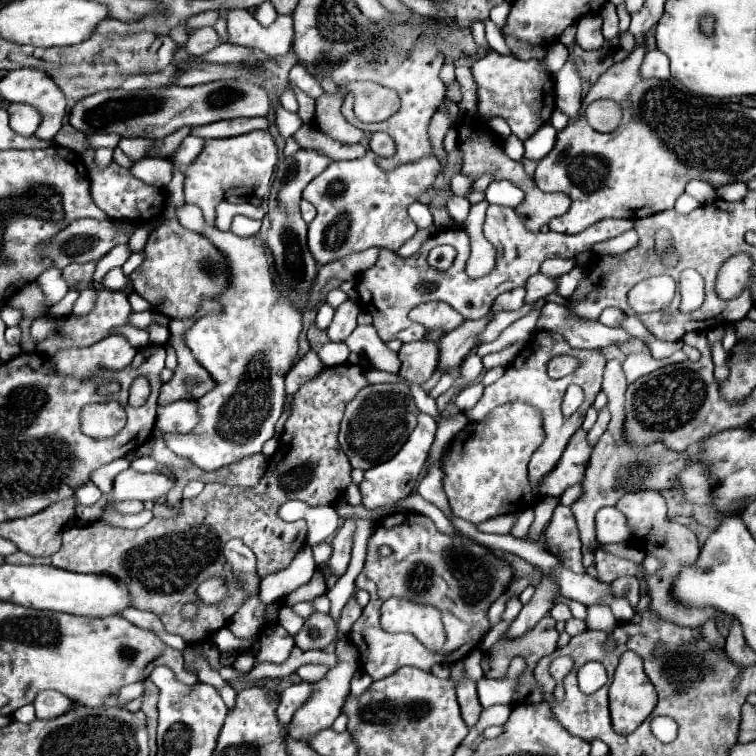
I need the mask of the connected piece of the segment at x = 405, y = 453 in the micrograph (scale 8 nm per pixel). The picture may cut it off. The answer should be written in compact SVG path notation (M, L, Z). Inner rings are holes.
M420 413L418 415L418 425L416 429L410 433L406 445L386 463L380 463L378 467L372 467L364 473L364 481L360 483L360 493L362 493L362 505L368 511L378 511L382 509L384 515L392 515L396 513L396 505L402 497L408 497L420 479L420 471L426 463L430 445L434 443L434 433L432 433L432 417Z

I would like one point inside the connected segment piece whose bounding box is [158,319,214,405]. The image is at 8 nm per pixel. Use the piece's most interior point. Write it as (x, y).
(190, 378)

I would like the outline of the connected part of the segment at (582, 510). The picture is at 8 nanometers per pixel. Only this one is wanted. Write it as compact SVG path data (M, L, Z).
M608 361L606 363L606 369L604 369L604 383L602 383L602 391L608 395L608 409L612 413L612 419L608 423L608 429L606 433L602 435L602 439L596 443L594 451L592 451L592 459L590 459L590 467L586 471L586 477L582 481L582 495L578 497L578 501L572 503L572 513L576 517L576 523L578 523L578 529L580 529L580 541L582 541L582 563L584 567L590 567L594 563L594 551L596 551L596 545L594 549L590 549L590 537L596 537L594 535L594 515L600 507L604 505L614 505L626 491L636 491L636 489L656 489L656 491L662 491L666 487L674 487L676 485L676 477L678 473L690 463L688 461L688 455L686 453L674 453L674 451L668 451L664 445L650 445L648 449L642 449L642 451L636 451L636 449L630 449L626 447L626 441L624 441L624 427L622 427L622 421L624 421L624 391L626 391L626 377L624 377L624 371L622 371L622 365L620 361Z

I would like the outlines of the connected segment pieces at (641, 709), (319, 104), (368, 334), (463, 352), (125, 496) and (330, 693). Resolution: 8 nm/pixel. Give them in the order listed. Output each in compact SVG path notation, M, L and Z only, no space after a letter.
M626 651L622 657L620 657L620 665L614 673L614 681L610 685L610 691L608 691L608 697L610 697L610 715L612 715L612 727L618 735L628 735L632 733L640 723L644 723L644 719L652 713L654 705L656 705L656 689L654 685L650 683L650 679L646 677L644 669L642 669L642 659L632 653L632 651Z
M342 87L336 93L322 93L316 99L316 113L314 113L312 125L336 141L354 145L354 143L360 143L366 137L366 133L356 129L342 117L340 103L344 99L344 93L346 91Z
M358 325L344 343L348 345L350 351L366 357L374 369L398 373L400 369L398 355L388 349L388 345L378 337L372 325Z
M486 315L486 319L478 319L478 321L466 321L458 329L446 333L438 341L438 371L446 367L458 367L462 359L470 353L478 333L486 327L490 319L492 315Z
M126 469L116 475L112 485L112 501L148 501L160 495L166 495L172 487L172 479L164 473L138 473L134 469Z
M340 639L340 641L336 641L336 657L338 657L338 663L326 673L326 677L324 677L322 681L314 683L314 693L312 693L312 697L296 711L294 719L290 721L288 735L290 735L292 739L310 743L310 739L312 739L318 731L330 729L332 723L336 721L336 717L342 713L346 695L350 693L350 679L352 679L352 675L354 675L356 669L358 669L358 651L348 643L348 639Z

